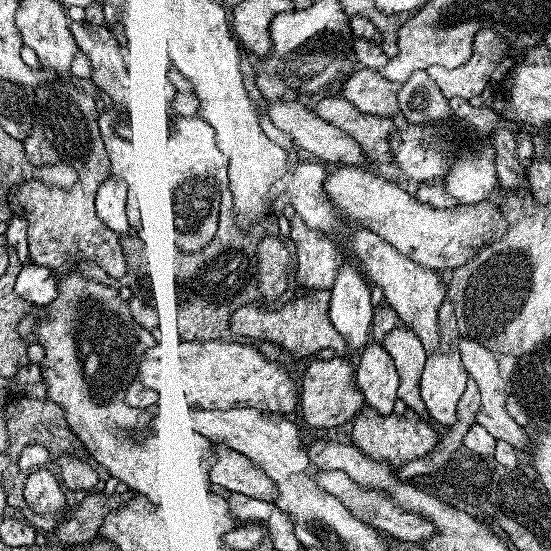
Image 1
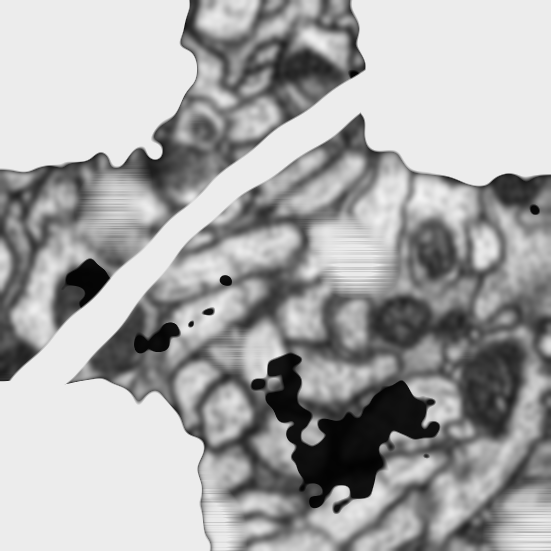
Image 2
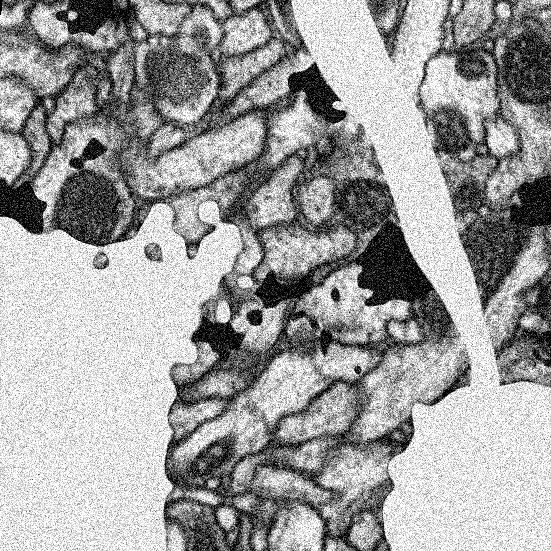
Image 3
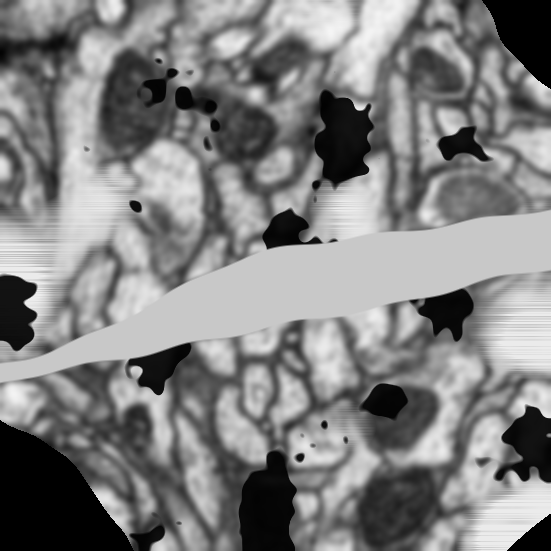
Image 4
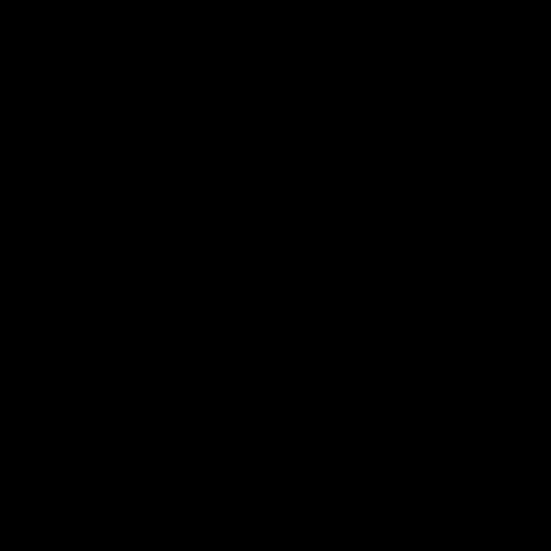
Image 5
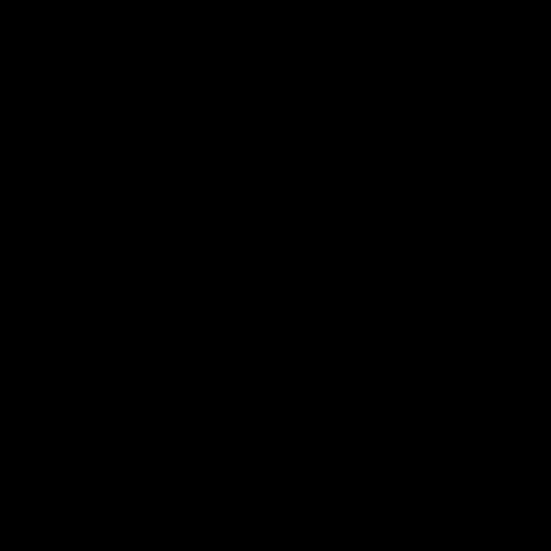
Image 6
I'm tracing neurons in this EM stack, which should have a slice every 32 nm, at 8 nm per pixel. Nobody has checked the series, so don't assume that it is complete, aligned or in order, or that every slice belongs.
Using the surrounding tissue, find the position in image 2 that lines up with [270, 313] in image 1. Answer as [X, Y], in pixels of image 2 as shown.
[363, 366]

